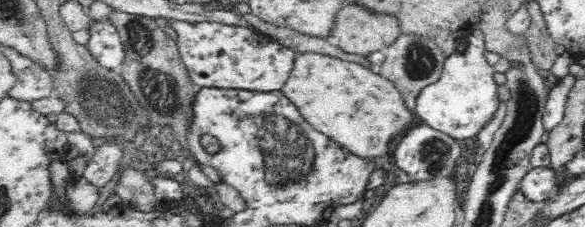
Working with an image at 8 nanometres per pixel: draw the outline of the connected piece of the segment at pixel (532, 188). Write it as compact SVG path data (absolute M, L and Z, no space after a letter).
M537 166L529 170L520 183L520 192L531 201L543 202L559 193L557 175L549 166Z

